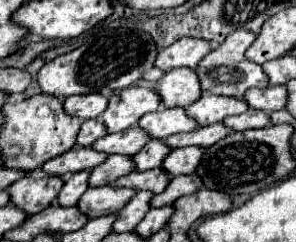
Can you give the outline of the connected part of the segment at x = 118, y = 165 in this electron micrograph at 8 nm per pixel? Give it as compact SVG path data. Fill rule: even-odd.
M109 155L101 165L93 167L89 173L89 187L101 187L101 185L111 185L119 177L127 175L133 171L133 161L131 157L117 157Z

